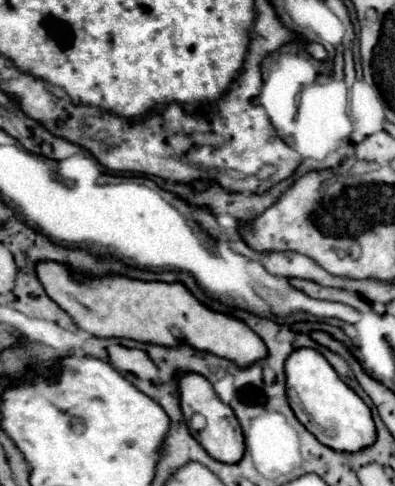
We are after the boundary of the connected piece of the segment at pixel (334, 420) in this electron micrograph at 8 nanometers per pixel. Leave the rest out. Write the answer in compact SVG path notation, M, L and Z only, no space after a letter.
M308 347L292 351L284 363L286 371L286 397L298 421L326 447L334 451L358 451L376 439L374 421L366 403L336 375L334 367Z

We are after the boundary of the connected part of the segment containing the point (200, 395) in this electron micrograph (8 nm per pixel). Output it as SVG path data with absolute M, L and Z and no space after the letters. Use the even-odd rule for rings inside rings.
M182 373L182 375L178 375L176 383L178 383L178 391L180 391L180 407L182 407L184 419L190 421L190 417L196 415L196 413L206 417L206 427L200 429L200 431L192 431L194 439L216 461L222 461L222 463L240 461L242 455L244 455L244 437L242 437L242 429L240 429L240 423L238 423L236 415L234 415L232 407L222 403L218 399L218 395L214 393L212 383L208 379L204 379L202 375L198 375L198 373Z

